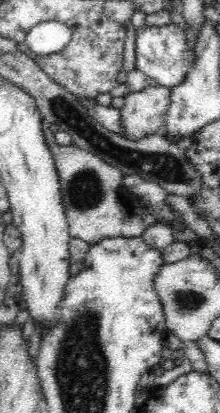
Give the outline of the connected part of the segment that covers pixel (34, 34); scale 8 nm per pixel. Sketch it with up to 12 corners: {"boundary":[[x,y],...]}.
{"boundary":[[43,21],[27,32],[29,49],[46,56],[61,51],[71,30]]}

